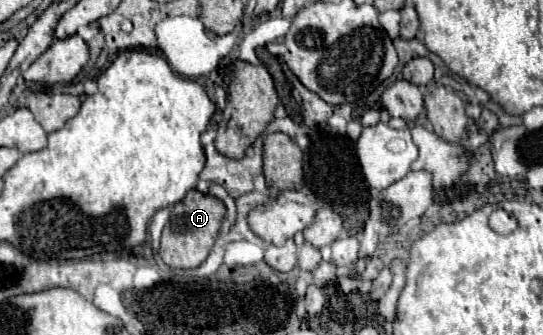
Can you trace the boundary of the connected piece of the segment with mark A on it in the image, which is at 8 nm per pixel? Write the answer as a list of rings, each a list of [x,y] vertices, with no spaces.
[[[196,189],[188,191],[186,197],[178,205],[172,207],[172,215],[168,223],[164,225],[162,243],[160,243],[160,257],[164,259],[164,263],[170,267],[178,267],[178,269],[192,269],[204,263],[204,259],[208,257],[218,237],[224,215],[226,215],[226,207],[220,199],[212,195],[204,195]]]

